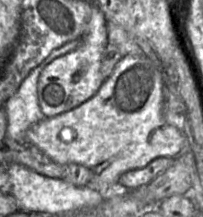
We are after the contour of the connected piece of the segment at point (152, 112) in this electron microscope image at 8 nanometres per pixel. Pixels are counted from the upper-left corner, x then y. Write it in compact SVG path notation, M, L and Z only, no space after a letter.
M126 55L93 97L70 111L34 124L27 130L25 142L36 146L60 165L76 163L89 168L93 173L91 186L97 191L107 190L124 172L143 168L158 157L176 158L184 150L186 138L166 122L163 107L163 80L159 69L145 57Z

